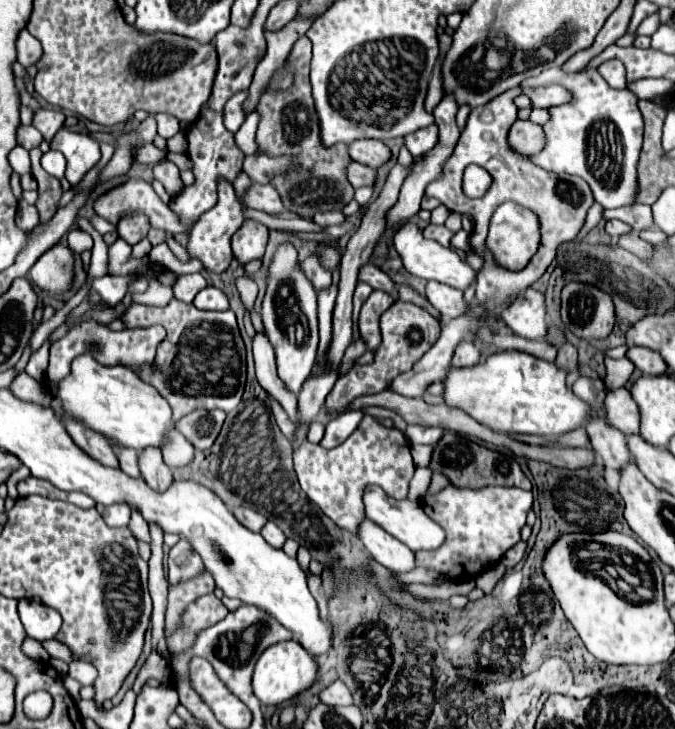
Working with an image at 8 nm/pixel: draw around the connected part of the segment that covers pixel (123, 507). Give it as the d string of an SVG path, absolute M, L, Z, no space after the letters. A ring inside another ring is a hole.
M111 504L111 506L97 506L99 514L109 526L127 526L131 518L131 508L127 504Z

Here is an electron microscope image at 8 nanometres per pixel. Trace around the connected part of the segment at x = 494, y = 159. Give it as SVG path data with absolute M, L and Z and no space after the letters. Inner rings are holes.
M551 84L551 86L527 88L527 90L513 88L513 90L507 90L507 92L499 94L499 96L495 96L487 104L473 108L471 114L469 114L467 126L461 132L461 138L459 138L453 154L443 164L441 178L433 180L425 188L425 196L437 198L443 206L449 208L449 212L461 212L461 214L469 212L473 216L475 228L471 232L471 248L483 258L483 268L477 272L477 294L475 294L475 298L479 302L483 302L483 304L491 304L495 310L499 310L509 298L521 294L537 278L541 278L541 274L547 270L547 266L553 260L553 252L555 252L557 244L561 240L573 240L581 232L581 228L585 224L585 216L587 216L589 208L593 206L593 202L595 202L593 192L591 192L589 184L583 178L573 176L573 174L547 172L547 170L539 168L537 164L533 164L529 156L519 154L513 148L509 148L507 134L509 134L509 128L513 126L518 118L518 108L513 104L513 98L519 96L519 94L527 94L535 106L545 106L545 108L553 108L553 106L571 102L571 92L563 90L563 86L559 86L559 84ZM469 162L485 166L485 170L493 178L489 190L481 198L467 198L463 188L461 188L463 170L465 170L465 166ZM507 200L513 200L515 204L535 212L537 218L539 218L539 226L541 226L539 250L529 260L529 264L519 272L509 272L507 268L501 268L499 264L495 264L491 252L485 248L489 220L491 220L495 208L499 204L507 202Z

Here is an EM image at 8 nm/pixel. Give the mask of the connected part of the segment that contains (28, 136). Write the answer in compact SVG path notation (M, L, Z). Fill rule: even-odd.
M19 126L17 130L17 142L25 148L31 150L43 142L43 136L33 128L33 126Z

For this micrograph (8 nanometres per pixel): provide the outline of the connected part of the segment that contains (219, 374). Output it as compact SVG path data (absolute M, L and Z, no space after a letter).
M173 298L167 306L145 306L131 302L121 320L125 328L161 324L167 330L165 340L157 348L155 360L141 366L137 376L165 396L173 410L173 420L201 408L219 408L225 412L237 408L245 390L245 346L231 310L197 310L193 304Z

